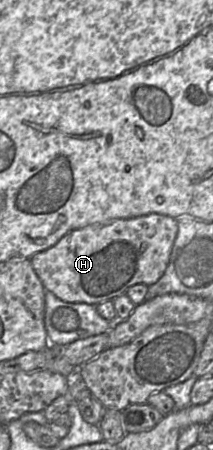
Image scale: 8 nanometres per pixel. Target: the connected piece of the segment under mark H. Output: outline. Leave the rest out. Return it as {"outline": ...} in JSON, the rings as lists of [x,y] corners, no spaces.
{"outline":[[[151,213],[134,218],[117,219],[73,230],[54,246],[36,253],[29,260],[45,291],[52,292],[65,302],[95,306],[126,294],[133,285],[142,283],[150,286],[156,283],[168,266],[177,233],[177,220],[168,215]]]}

